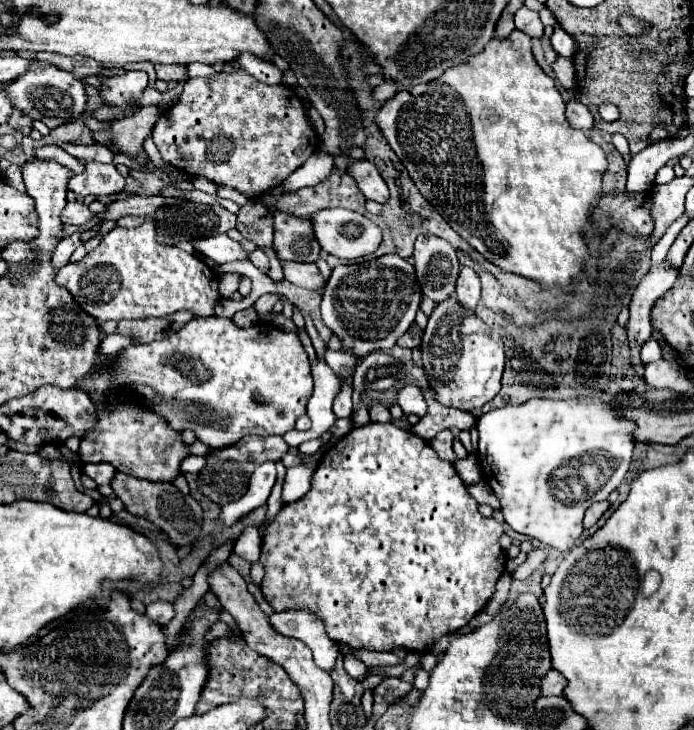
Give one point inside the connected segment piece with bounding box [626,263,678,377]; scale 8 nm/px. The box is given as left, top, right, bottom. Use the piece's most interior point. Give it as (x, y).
(656, 282)

